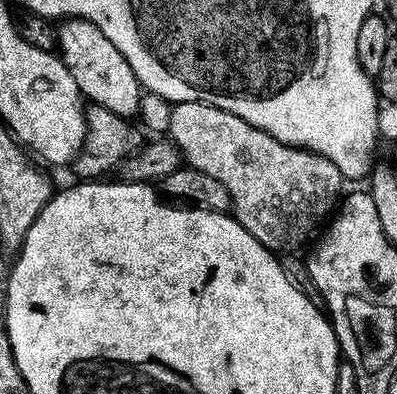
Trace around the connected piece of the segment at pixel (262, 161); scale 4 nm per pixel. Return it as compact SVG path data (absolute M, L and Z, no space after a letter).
M198 101L175 104L167 134L180 150L187 166L202 173L210 173L210 177L215 177L217 181L222 181L222 185L226 185L232 198L231 214L244 226L246 233L253 235L263 247L273 253L288 253L296 249L299 243L306 242L308 234L333 214L341 198L341 173L325 155L307 151L304 147L286 145L270 137L270 133L242 121L242 117L226 113L226 109L218 109L214 105Z

